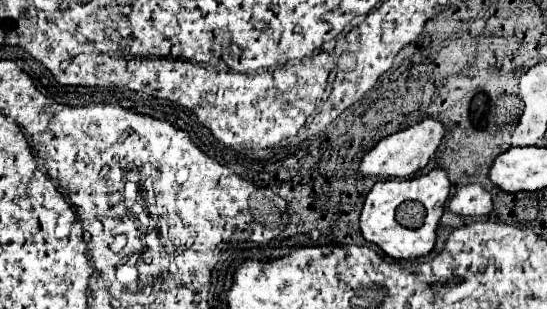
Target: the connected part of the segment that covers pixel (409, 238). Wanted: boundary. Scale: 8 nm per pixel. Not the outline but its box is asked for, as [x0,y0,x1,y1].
[360,169,450,259]

